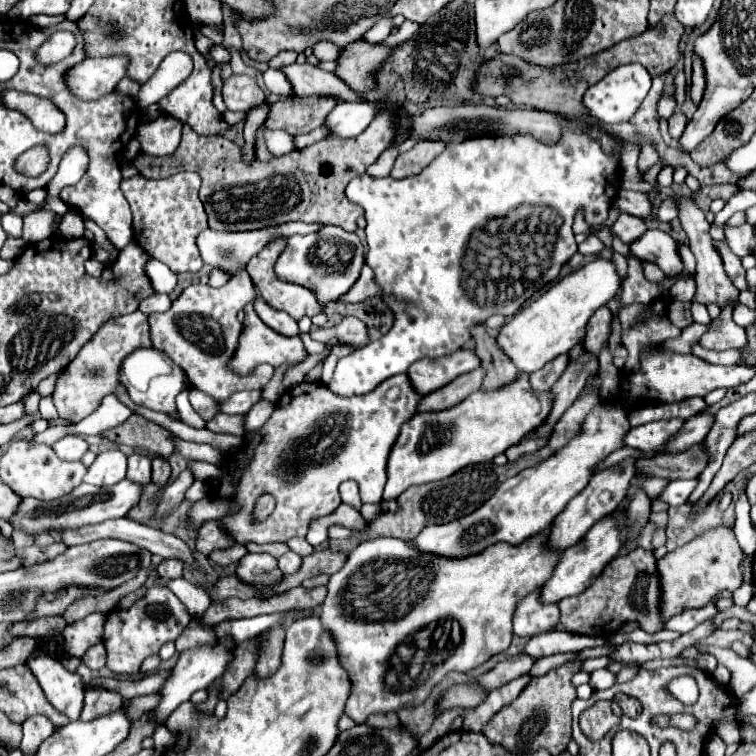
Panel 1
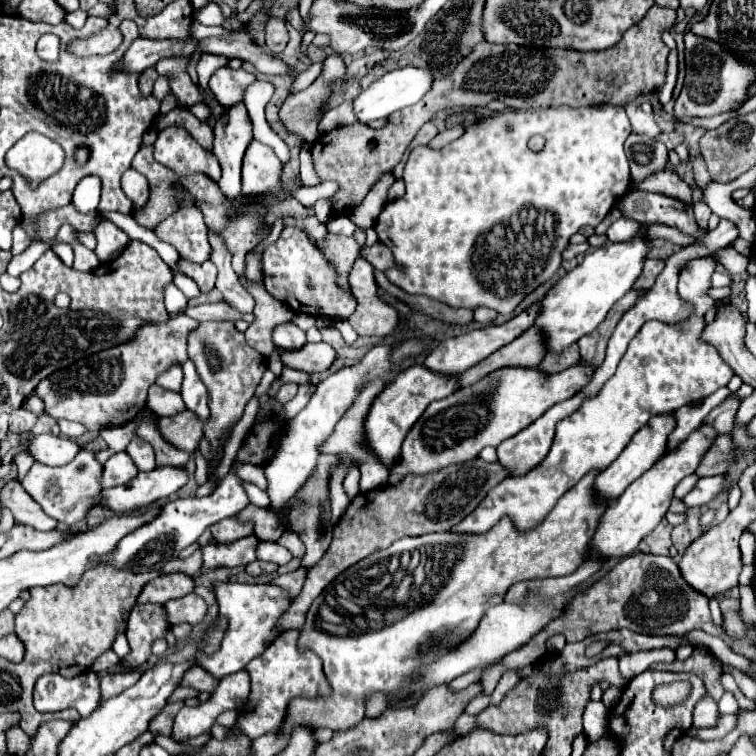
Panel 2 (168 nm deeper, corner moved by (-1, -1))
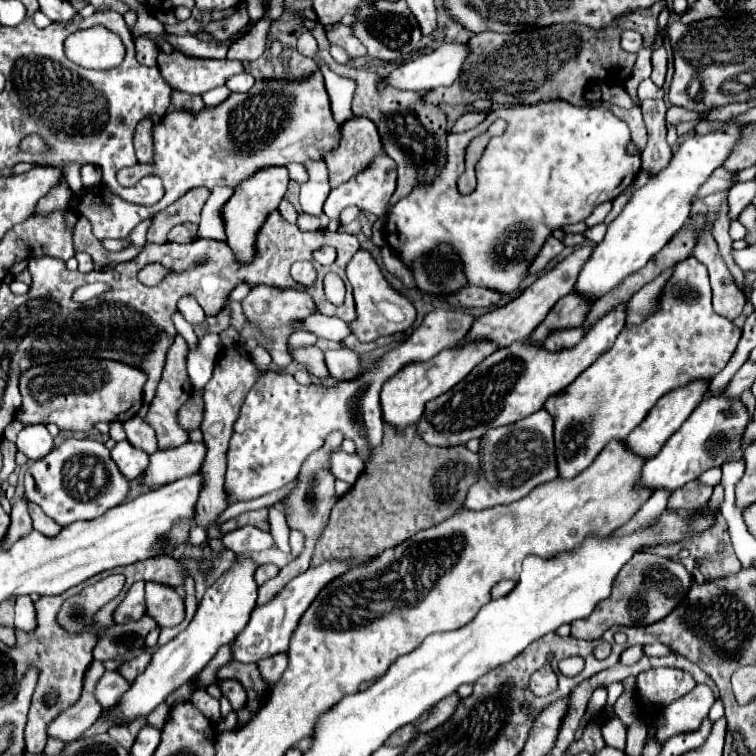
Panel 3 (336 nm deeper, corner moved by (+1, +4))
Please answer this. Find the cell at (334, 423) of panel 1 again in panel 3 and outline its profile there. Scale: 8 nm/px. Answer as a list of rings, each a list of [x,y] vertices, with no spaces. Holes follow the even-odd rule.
[[[472,342],[472,346],[460,346],[460,350],[442,350],[428,362],[412,362],[404,366],[398,374],[394,374],[380,392],[380,406],[382,406],[382,418],[388,426],[402,432],[404,428],[416,424],[424,412],[424,404],[450,388],[454,388],[458,382],[462,382],[474,366],[478,366],[484,358],[488,358],[496,346],[490,342]]]

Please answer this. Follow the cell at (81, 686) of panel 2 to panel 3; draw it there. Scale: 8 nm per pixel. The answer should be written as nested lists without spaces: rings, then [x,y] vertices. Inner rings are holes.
[[[106,670],[94,688],[94,696],[100,702],[100,706],[112,706],[112,702],[116,702],[120,694],[124,694],[124,686],[128,686],[128,682],[124,682],[124,678],[120,678],[118,672]]]

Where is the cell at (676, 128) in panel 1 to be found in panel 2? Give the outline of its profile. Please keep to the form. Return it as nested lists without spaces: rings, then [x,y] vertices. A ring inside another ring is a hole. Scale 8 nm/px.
[[[686,31],[684,35],[684,45],[686,45],[686,79],[674,105],[674,113],[678,117],[720,115],[732,111],[744,99],[750,97],[746,95],[746,91],[750,91],[750,83],[754,81],[754,67],[746,67],[742,59],[734,59],[734,55],[730,55],[730,51],[726,51],[720,43],[702,39],[690,31]]]

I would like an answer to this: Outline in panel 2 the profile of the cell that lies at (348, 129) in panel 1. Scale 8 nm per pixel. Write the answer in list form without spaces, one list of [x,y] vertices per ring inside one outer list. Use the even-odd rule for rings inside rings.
[[[402,67],[402,69],[394,69],[386,75],[382,75],[378,81],[374,81],[368,89],[364,89],[356,99],[354,99],[354,111],[356,117],[362,123],[374,121],[374,119],[384,119],[390,117],[394,111],[400,111],[402,107],[414,105],[418,103],[430,89],[434,83],[434,75],[430,69],[418,69],[418,67]]]

